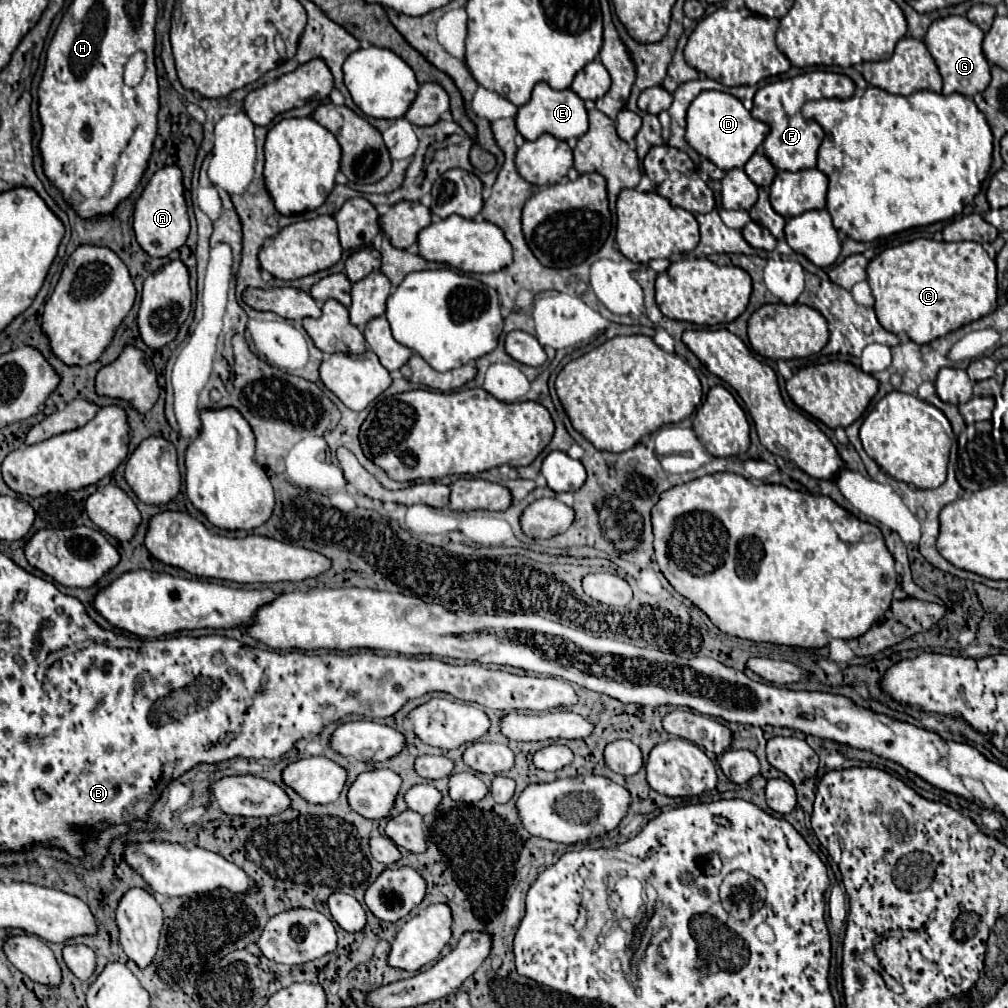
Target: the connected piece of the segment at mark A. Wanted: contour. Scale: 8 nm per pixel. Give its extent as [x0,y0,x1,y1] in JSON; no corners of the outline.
[133,165,189,257]

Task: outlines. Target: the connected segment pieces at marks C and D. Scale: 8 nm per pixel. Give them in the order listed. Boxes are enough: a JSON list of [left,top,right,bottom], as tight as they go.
[[867,239,997,345],[687,91,769,171]]

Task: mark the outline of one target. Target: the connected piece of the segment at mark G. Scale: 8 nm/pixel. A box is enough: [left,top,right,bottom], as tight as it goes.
[925,15,991,97]

